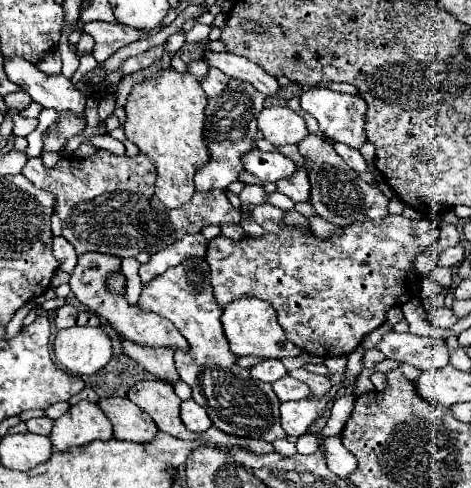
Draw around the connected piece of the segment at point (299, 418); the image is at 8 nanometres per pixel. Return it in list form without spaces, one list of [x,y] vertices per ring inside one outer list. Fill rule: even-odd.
[[[332,386],[329,396],[321,400],[297,400],[281,404],[281,426],[285,428],[289,438],[297,438],[309,430],[309,426],[323,414],[325,404],[337,394],[339,386]]]

